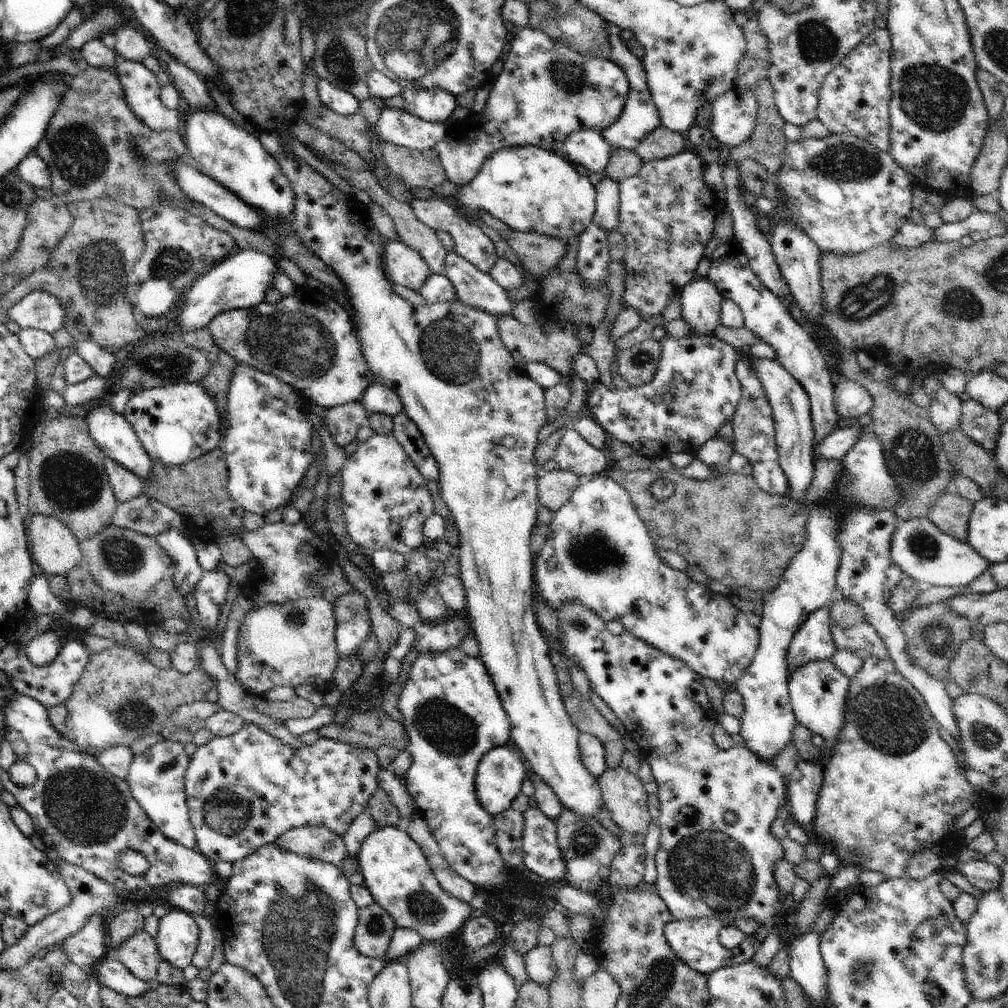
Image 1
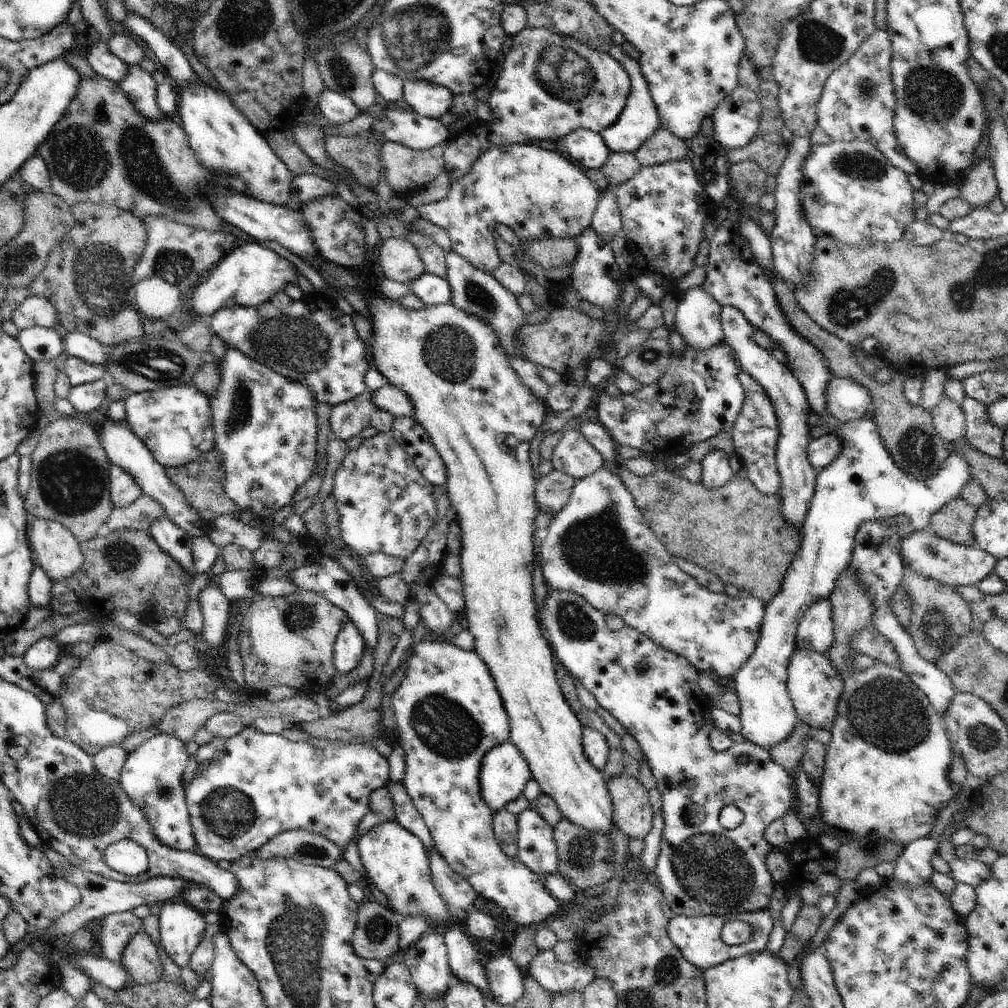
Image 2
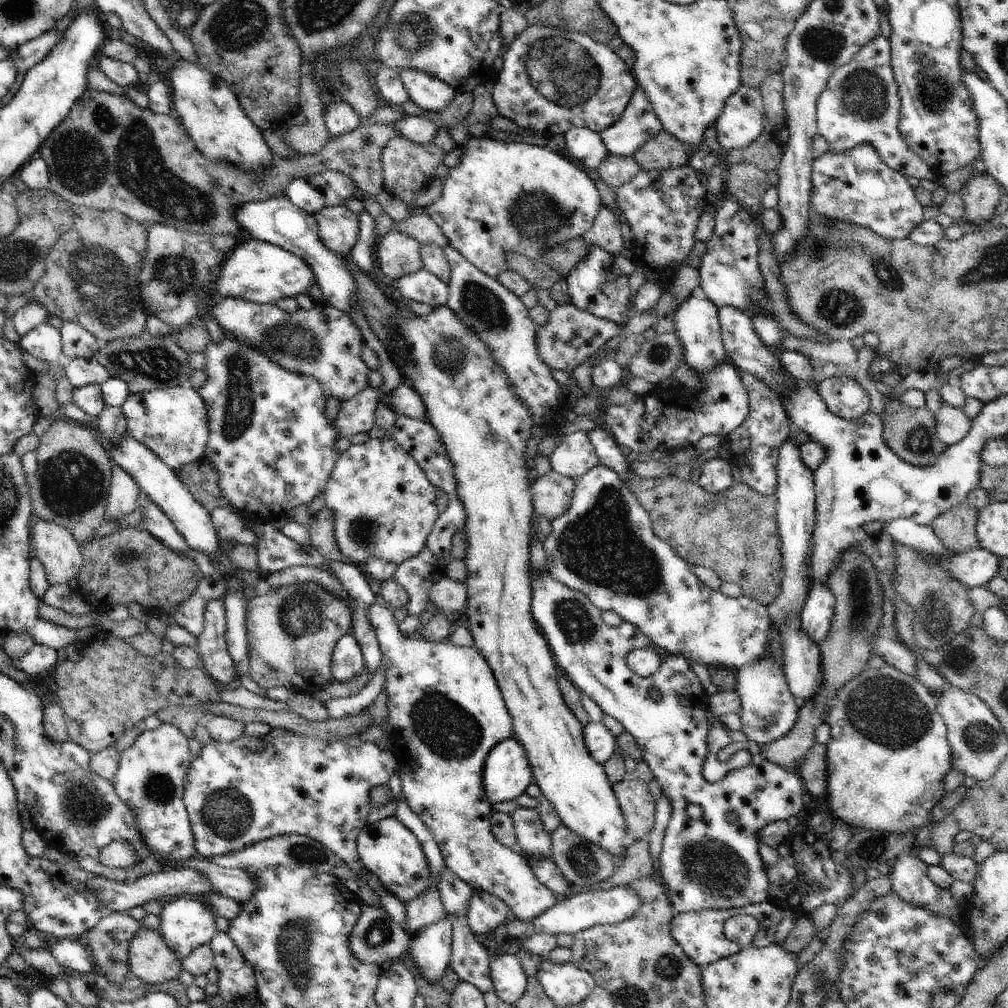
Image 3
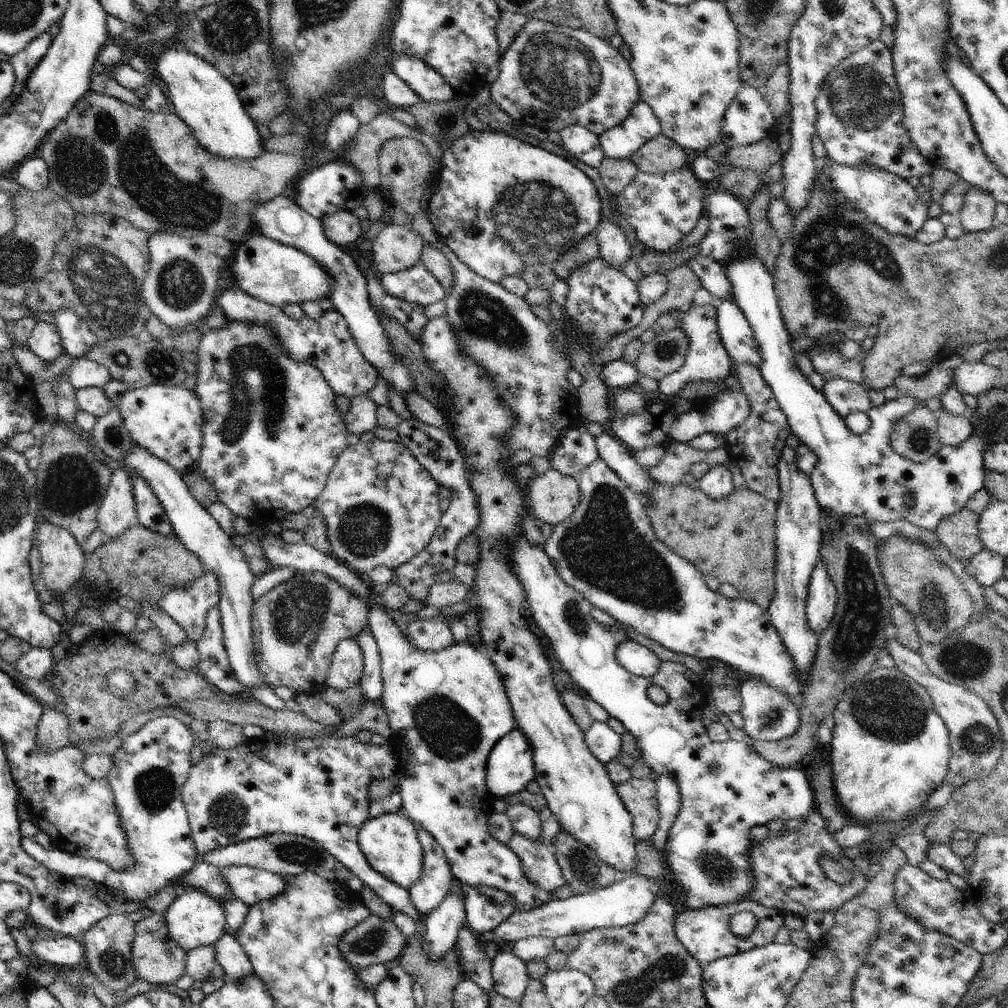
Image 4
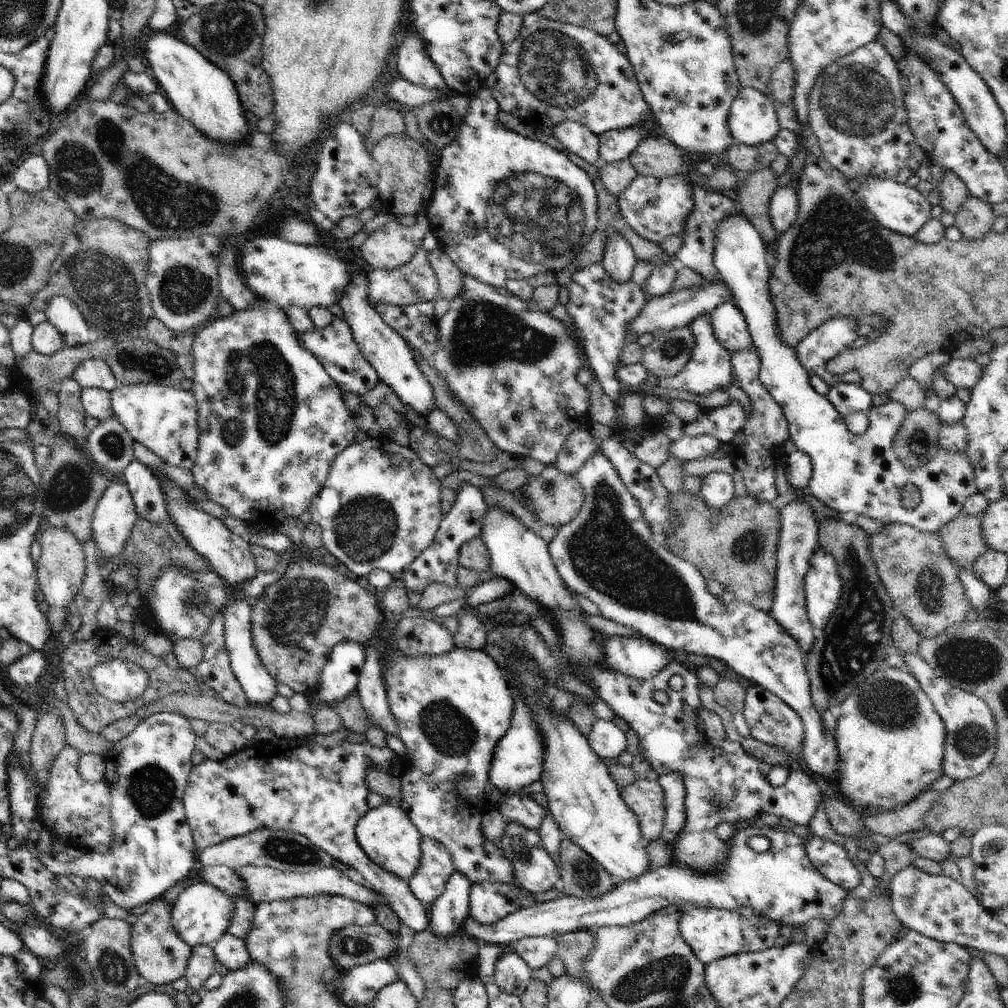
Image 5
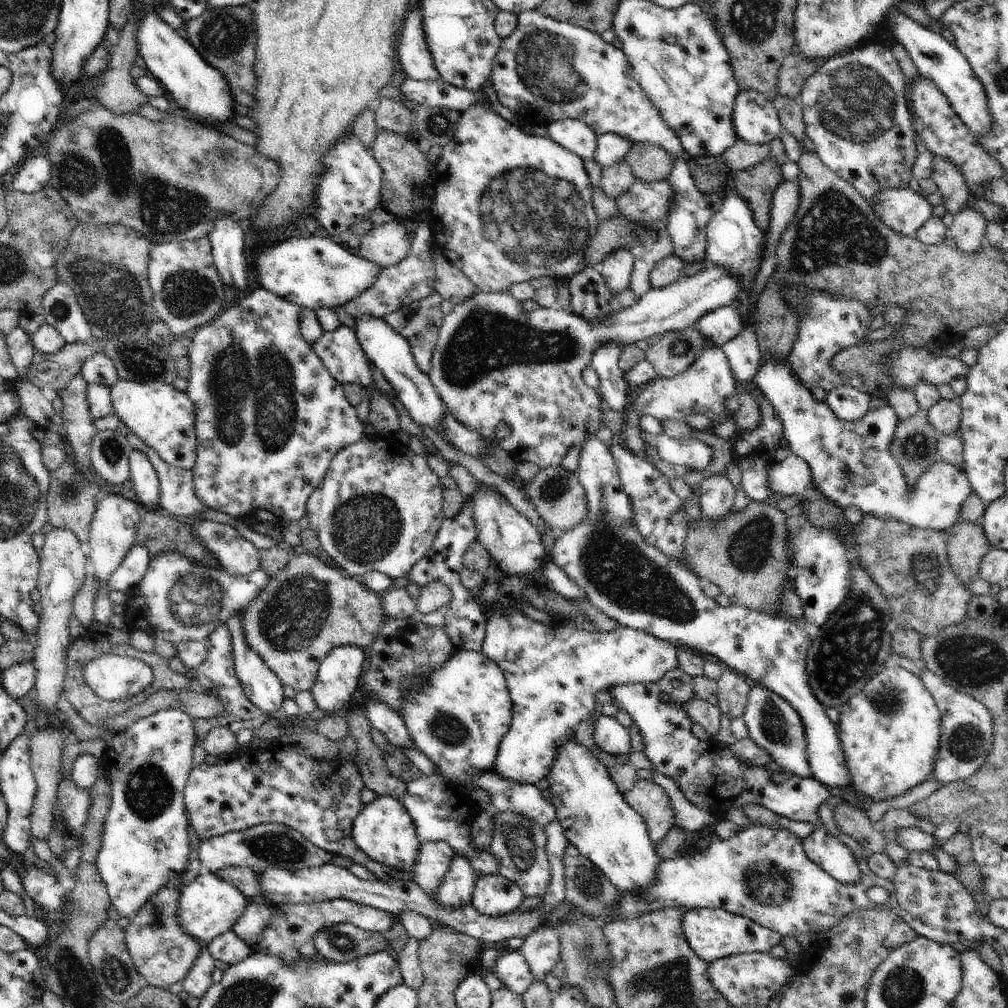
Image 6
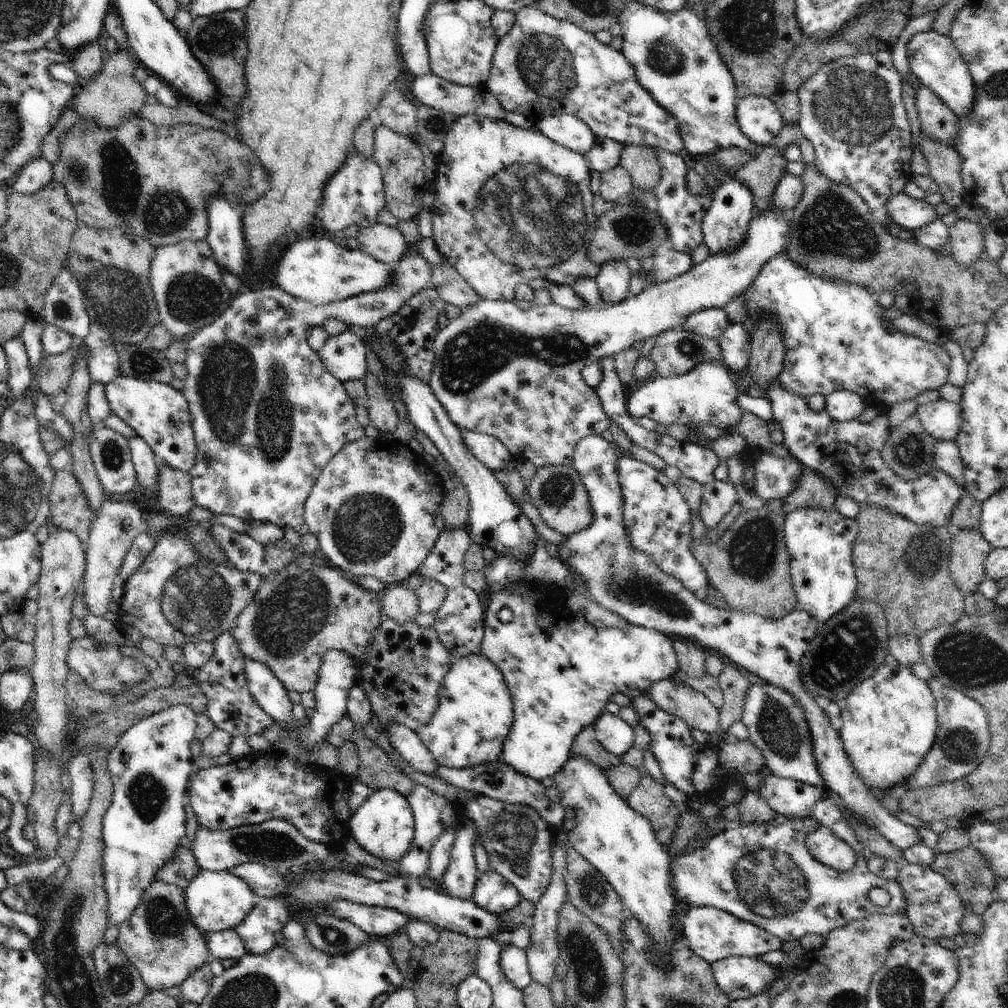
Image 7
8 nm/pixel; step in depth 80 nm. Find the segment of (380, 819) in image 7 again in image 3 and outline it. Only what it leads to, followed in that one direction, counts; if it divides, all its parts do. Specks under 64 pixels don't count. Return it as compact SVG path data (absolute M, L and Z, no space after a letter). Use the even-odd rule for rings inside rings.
M388 817L375 824L367 824L355 840L358 858L362 860L362 864L402 905L408 905L408 902L418 898L418 894L424 894L432 886L430 870L422 846L410 828L407 828L398 818Z

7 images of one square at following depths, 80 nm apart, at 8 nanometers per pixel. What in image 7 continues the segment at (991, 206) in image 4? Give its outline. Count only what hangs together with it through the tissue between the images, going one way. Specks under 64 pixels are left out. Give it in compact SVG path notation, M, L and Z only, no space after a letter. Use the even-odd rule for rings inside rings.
M957 219L949 227L949 237L950 255L960 265L972 264L985 252L983 229L980 223Z

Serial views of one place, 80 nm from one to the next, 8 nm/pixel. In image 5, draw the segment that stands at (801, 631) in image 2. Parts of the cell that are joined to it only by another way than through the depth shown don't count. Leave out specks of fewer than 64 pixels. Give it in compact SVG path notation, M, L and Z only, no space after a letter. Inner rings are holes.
M821 547L816 549L804 579L807 615L816 634L822 632L838 608L842 583L834 557Z

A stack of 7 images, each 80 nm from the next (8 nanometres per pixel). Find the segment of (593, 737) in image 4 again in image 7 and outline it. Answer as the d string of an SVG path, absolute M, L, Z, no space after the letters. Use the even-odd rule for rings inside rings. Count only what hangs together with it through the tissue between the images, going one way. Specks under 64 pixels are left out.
M606 711L593 724L598 742L608 751L622 757L634 742L634 730L618 715Z

